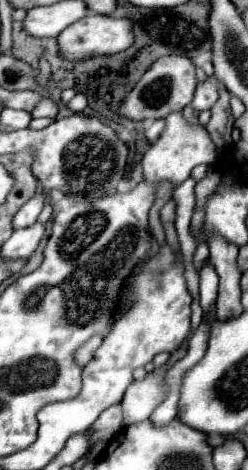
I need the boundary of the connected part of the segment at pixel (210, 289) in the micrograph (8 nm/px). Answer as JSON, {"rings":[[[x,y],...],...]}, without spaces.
{"rings":[[[206,261],[204,267],[200,269],[200,305],[204,309],[204,315],[216,301],[216,295],[218,295],[218,275],[214,271],[214,265]]]}

